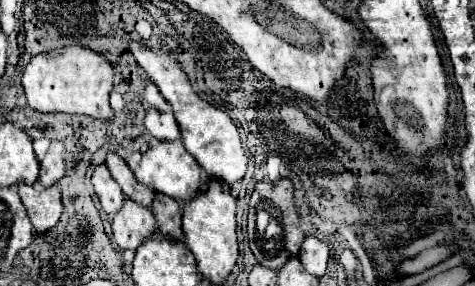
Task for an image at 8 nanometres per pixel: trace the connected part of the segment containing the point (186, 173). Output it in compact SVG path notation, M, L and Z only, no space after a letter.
M162 141L154 147L148 147L146 153L142 153L140 165L134 171L136 179L142 181L144 185L148 185L154 191L166 193L168 197L176 197L180 201L188 201L192 199L192 195L200 189L202 183L202 167L198 165L198 161L184 149L182 141Z

